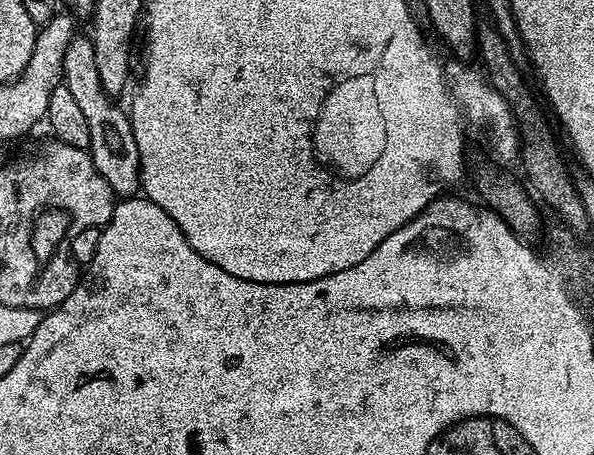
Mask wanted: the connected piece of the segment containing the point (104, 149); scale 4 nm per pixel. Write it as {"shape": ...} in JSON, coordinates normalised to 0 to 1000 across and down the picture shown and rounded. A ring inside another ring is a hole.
{"shape":[[[128,77],[114,95],[108,114],[104,178],[121,200],[130,231],[148,262],[152,290],[152,345],[158,354],[162,376],[189,411],[189,420],[200,435],[227,431],[234,422],[239,387],[236,385],[236,341],[229,323],[226,281],[219,277],[219,262],[210,237],[205,240],[194,220],[175,200],[168,182],[168,163],[162,158],[162,121],[158,95],[150,79]]]}

